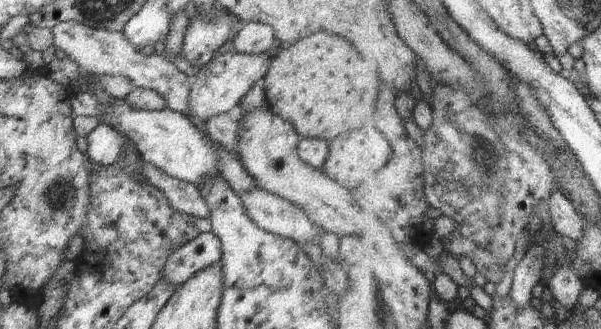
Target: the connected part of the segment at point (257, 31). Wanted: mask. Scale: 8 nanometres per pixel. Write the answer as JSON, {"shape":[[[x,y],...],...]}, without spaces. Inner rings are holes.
{"shape":[[[248,23],[233,40],[234,50],[241,53],[266,53],[276,42],[274,29],[269,24]]]}

